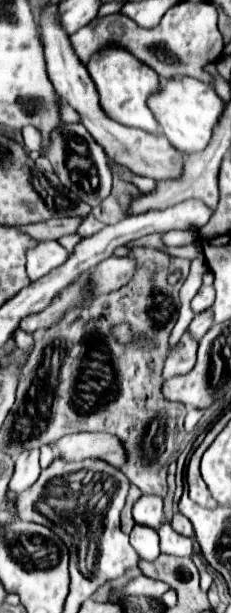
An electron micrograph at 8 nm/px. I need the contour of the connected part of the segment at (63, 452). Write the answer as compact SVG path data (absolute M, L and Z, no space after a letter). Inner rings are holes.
M80 432L64 436L56 442L56 454L66 460L82 460L86 456L102 458L116 468L126 464L122 440L108 432Z

